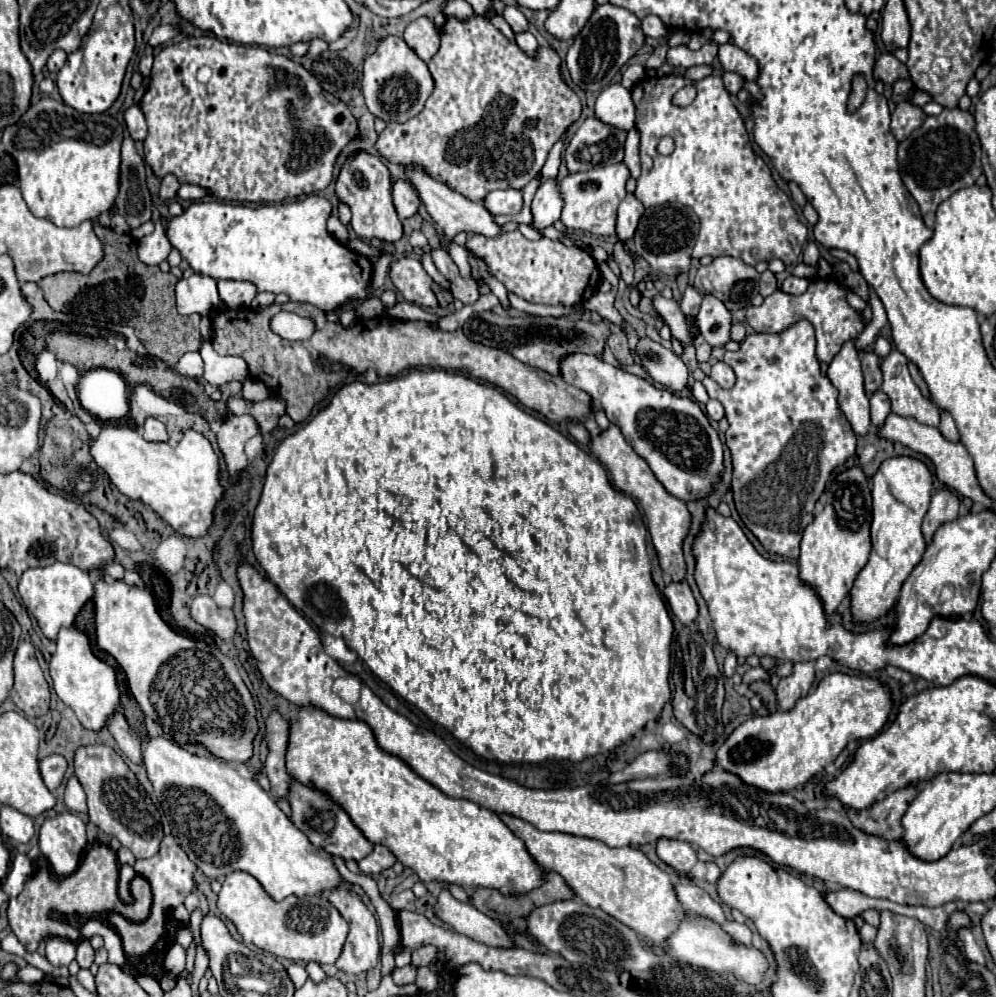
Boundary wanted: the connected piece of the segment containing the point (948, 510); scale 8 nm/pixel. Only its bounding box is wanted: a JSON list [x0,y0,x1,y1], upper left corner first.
[923,489,959,543]

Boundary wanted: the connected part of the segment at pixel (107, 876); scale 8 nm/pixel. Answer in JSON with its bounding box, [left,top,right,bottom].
[7,845,151,951]

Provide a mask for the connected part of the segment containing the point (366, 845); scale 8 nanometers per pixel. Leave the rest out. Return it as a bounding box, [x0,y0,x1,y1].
[289,781,373,861]

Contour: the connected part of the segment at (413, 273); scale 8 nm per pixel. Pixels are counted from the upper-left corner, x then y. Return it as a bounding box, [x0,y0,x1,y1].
[389,257,437,307]

